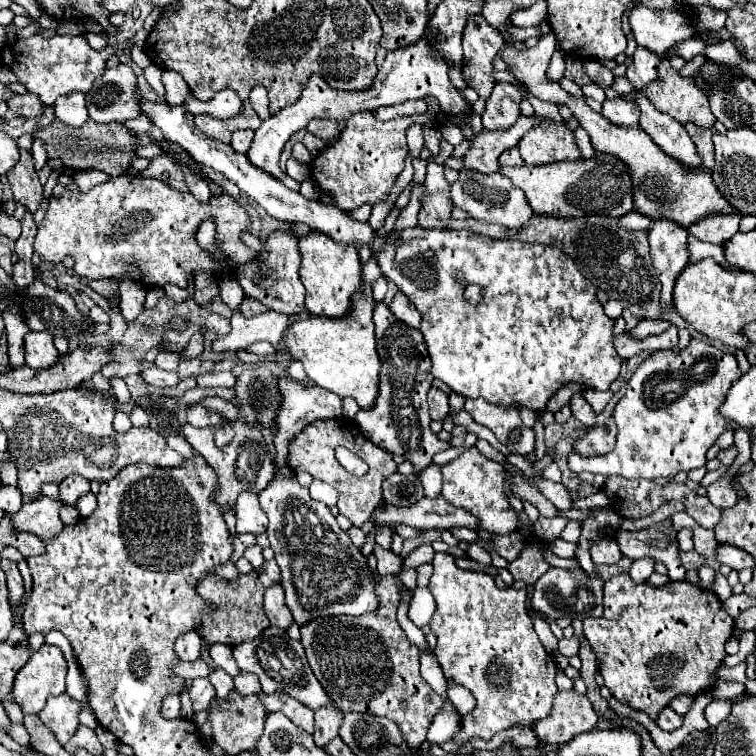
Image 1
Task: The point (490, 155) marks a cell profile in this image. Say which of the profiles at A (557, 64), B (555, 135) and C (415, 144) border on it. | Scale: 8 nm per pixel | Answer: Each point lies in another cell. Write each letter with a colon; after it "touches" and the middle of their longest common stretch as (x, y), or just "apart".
A: apart
B: touches (518, 141)
C: apart

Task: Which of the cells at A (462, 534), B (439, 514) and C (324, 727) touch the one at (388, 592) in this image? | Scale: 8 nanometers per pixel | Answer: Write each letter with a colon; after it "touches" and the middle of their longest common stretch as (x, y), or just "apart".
A: apart
B: apart
C: touches (337, 708)

